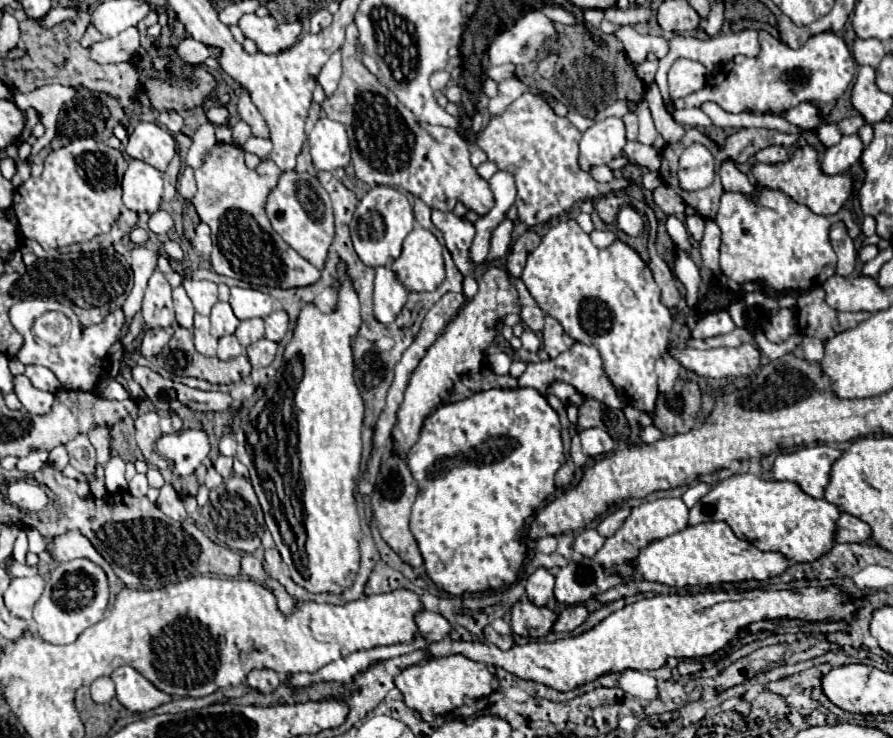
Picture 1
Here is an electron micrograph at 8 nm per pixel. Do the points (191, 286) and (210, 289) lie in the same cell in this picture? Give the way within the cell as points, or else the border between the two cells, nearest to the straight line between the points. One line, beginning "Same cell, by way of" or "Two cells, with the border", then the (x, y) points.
Same cell, by way of (201, 287)

